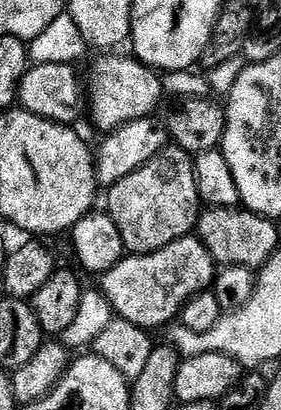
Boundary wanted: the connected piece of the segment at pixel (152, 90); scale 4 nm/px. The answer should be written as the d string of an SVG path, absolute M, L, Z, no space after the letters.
M111 53L91 67L91 80L85 83L85 95L91 98L91 119L102 133L110 133L127 123L156 114L155 106L165 99L163 80L152 68L134 57L122 59L122 54Z

